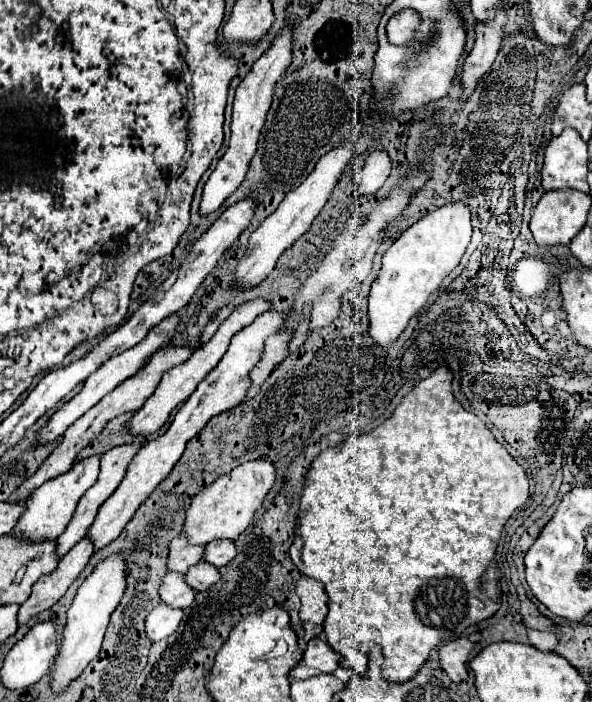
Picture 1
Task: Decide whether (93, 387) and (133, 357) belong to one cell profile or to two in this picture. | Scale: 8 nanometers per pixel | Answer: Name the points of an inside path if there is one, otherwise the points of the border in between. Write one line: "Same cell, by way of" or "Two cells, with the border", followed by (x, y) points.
Same cell, by way of (98, 377)

